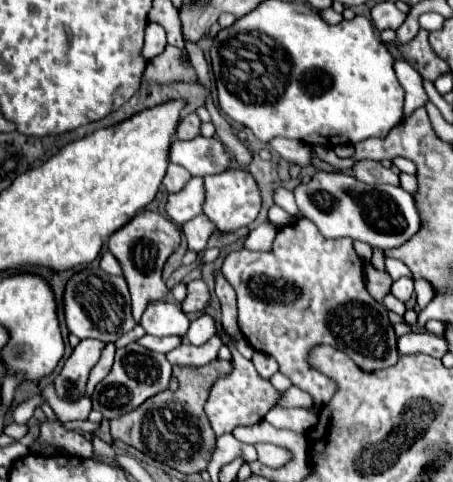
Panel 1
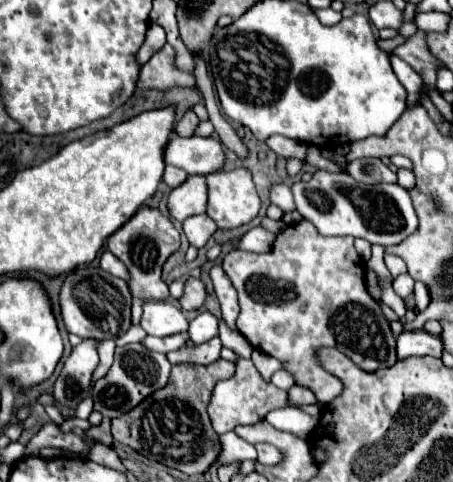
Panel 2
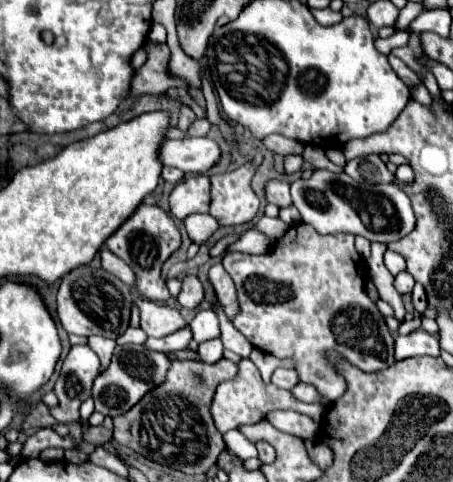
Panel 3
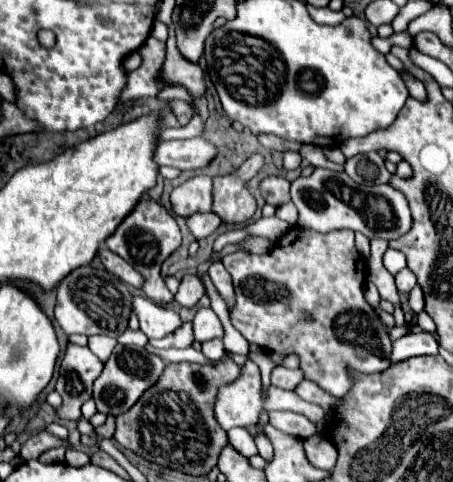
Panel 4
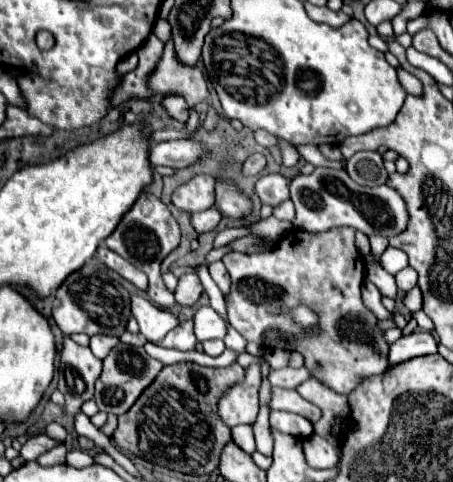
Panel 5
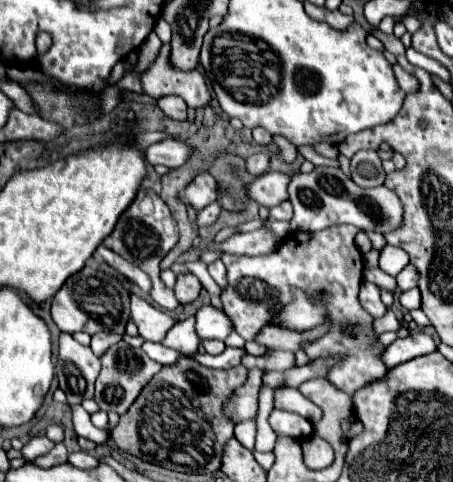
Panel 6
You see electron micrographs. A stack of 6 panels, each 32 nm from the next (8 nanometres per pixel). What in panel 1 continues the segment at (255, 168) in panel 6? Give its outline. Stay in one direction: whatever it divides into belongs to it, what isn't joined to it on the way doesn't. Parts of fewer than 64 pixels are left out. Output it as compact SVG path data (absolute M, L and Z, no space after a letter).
M236 168L236 170L222 172L222 174L204 176L204 190L206 190L204 214L222 232L234 232L242 226L248 226L250 222L256 220L256 216L260 212L260 204L262 204L260 192L258 192L258 186L256 186L256 182L248 170Z

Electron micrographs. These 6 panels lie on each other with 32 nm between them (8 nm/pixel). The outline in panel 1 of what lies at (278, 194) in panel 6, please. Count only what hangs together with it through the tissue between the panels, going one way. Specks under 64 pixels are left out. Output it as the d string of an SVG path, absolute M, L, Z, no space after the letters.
M278 188L276 194L274 194L274 200L276 200L276 204L278 204L280 208L284 208L288 214L298 216L298 218L302 216L300 210L298 210L298 206L296 206L296 202L294 202L294 194L292 194L290 190L286 190L286 188Z

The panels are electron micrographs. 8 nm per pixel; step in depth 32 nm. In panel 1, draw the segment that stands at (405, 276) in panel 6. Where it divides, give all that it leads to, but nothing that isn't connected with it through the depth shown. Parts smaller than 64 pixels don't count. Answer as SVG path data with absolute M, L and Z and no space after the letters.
M400 278L392 284L392 294L400 300L400 302L408 302L414 294L414 282L408 278Z

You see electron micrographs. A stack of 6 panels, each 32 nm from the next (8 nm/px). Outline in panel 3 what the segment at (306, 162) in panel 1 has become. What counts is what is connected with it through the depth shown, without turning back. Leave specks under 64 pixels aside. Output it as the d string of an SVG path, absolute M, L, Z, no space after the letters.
M266 136L264 140L264 146L276 154L282 154L282 156L288 156L288 154L296 154L296 156L302 156L304 152L304 144L296 142L296 140L290 140L290 138L284 138L284 136Z

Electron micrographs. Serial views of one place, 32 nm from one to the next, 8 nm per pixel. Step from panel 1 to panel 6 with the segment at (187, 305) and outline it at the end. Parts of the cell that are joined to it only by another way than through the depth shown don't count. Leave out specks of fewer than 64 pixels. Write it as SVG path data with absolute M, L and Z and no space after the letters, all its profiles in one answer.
M180 274L178 280L176 280L176 288L174 288L174 294L176 298L180 300L180 304L190 304L198 298L202 290L202 284L200 280L194 276L194 274Z

